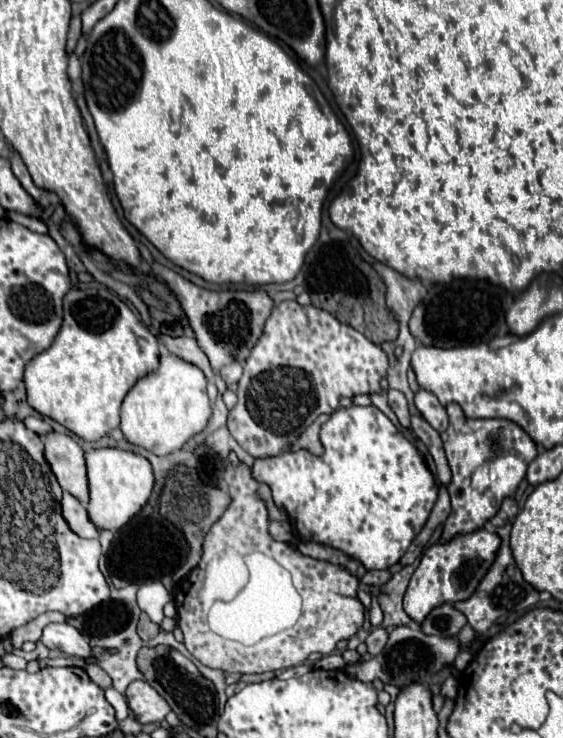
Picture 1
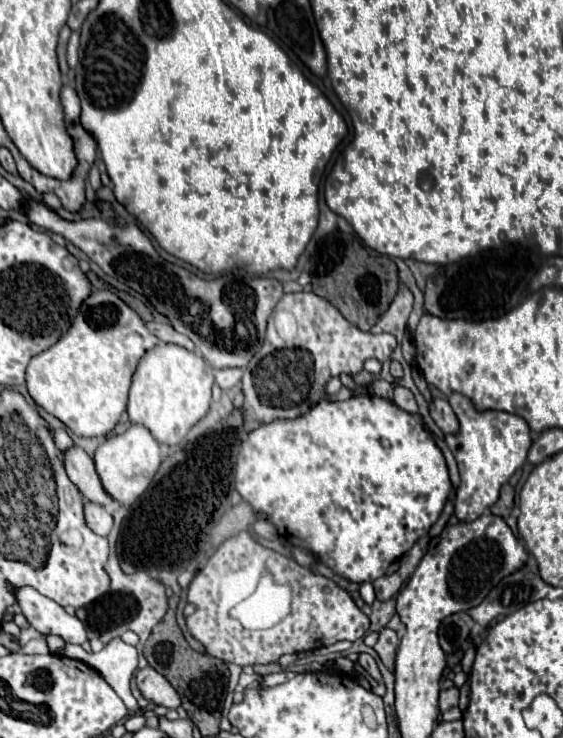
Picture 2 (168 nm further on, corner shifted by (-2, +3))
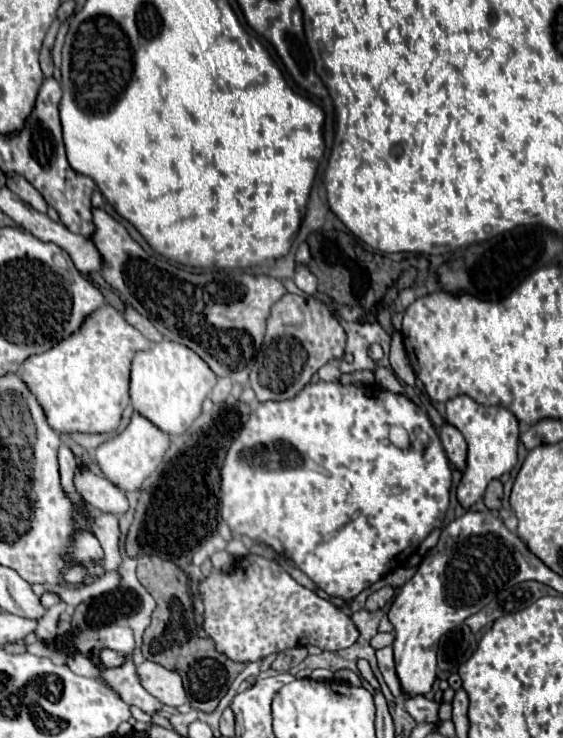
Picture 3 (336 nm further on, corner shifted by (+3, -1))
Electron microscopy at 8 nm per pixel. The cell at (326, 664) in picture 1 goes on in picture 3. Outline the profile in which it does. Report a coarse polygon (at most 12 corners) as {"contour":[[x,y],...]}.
{"contour":[[368,661],[357,662],[360,675],[373,688],[380,688]]}

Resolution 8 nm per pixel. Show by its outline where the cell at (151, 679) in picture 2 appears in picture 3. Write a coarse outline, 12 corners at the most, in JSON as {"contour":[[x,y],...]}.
{"contour":[[152,661],[138,667],[142,687],[162,705],[180,707],[186,693],[178,673]]}

